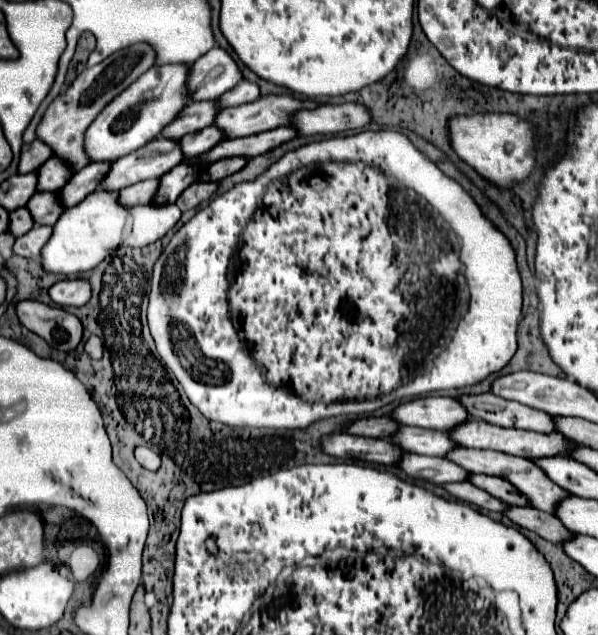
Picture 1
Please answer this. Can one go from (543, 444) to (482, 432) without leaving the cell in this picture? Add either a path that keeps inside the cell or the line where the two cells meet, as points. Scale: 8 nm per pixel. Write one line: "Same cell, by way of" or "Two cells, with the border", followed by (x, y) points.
Same cell, by way of (513, 435)

